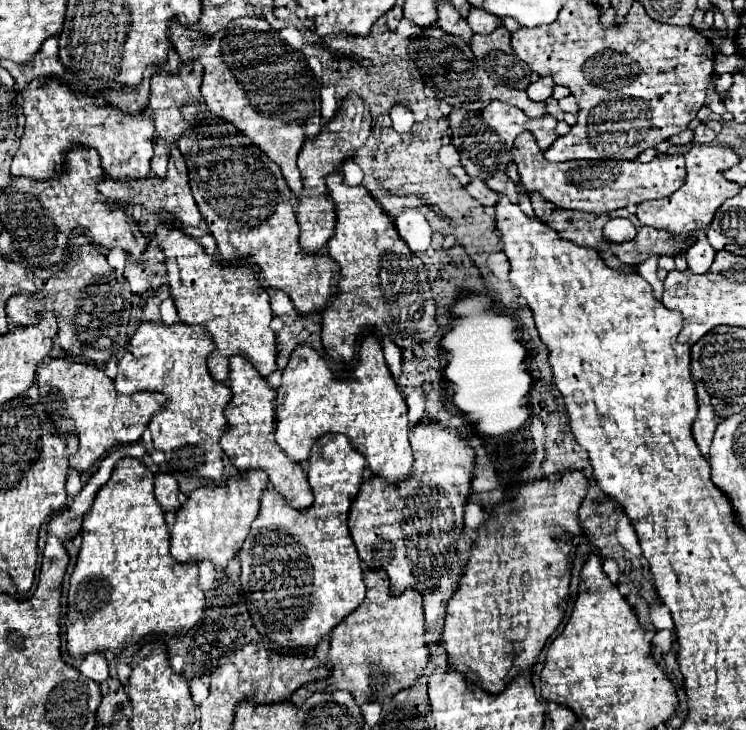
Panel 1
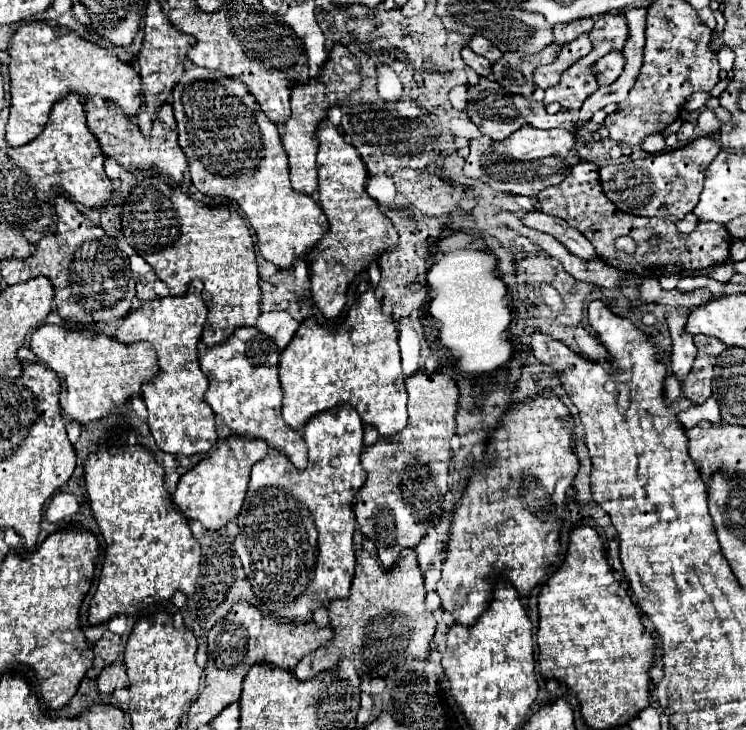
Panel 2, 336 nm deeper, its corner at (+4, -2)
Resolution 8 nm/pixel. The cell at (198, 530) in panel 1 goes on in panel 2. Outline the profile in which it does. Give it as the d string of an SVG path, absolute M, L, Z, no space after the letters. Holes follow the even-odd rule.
M228 436L208 458L198 462L180 478L176 492L172 494L174 504L186 518L198 520L208 530L226 526L240 514L250 480L250 468L266 454L268 444L260 440L240 440L238 436Z

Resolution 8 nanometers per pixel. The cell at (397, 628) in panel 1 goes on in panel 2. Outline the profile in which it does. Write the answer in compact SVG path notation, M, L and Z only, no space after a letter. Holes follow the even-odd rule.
M364 538L364 542L356 546L356 574L348 600L336 600L328 606L330 628L334 630L332 642L304 656L294 668L294 676L298 680L310 680L324 670L336 668L342 658L348 658L354 662L360 678L384 678L398 666L400 658L426 660L436 620L424 608L424 596L424 578L414 550L404 550L396 564L386 570L380 564L376 546Z

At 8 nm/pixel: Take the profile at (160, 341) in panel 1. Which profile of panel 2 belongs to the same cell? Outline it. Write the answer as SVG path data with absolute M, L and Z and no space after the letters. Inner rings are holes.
M200 280L192 282L192 288L184 296L166 296L146 302L132 310L124 326L116 330L116 340L138 342L148 340L158 356L158 376L154 384L146 384L142 397L148 411L147 423L160 450L170 454L202 454L216 444L214 412L204 402L208 390L208 378L198 364L198 342L206 324L208 308L200 296Z

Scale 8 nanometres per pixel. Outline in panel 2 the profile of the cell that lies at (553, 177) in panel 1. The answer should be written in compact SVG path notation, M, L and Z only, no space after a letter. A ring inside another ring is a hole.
M696 138L694 142L690 142L690 144L686 144L684 148L678 148L678 150L648 156L648 158L642 158L642 160L628 160L628 162L622 162L622 164L602 166L598 170L600 186L602 186L604 194L606 194L606 198L610 202L614 202L622 212L636 214L636 216L656 216L658 208L662 204L666 204L668 212L672 216L684 218L698 204L698 196L700 196L702 186L704 186L704 170L710 166L710 162L716 158L718 152L720 152L720 146L718 146L718 142L714 138Z

